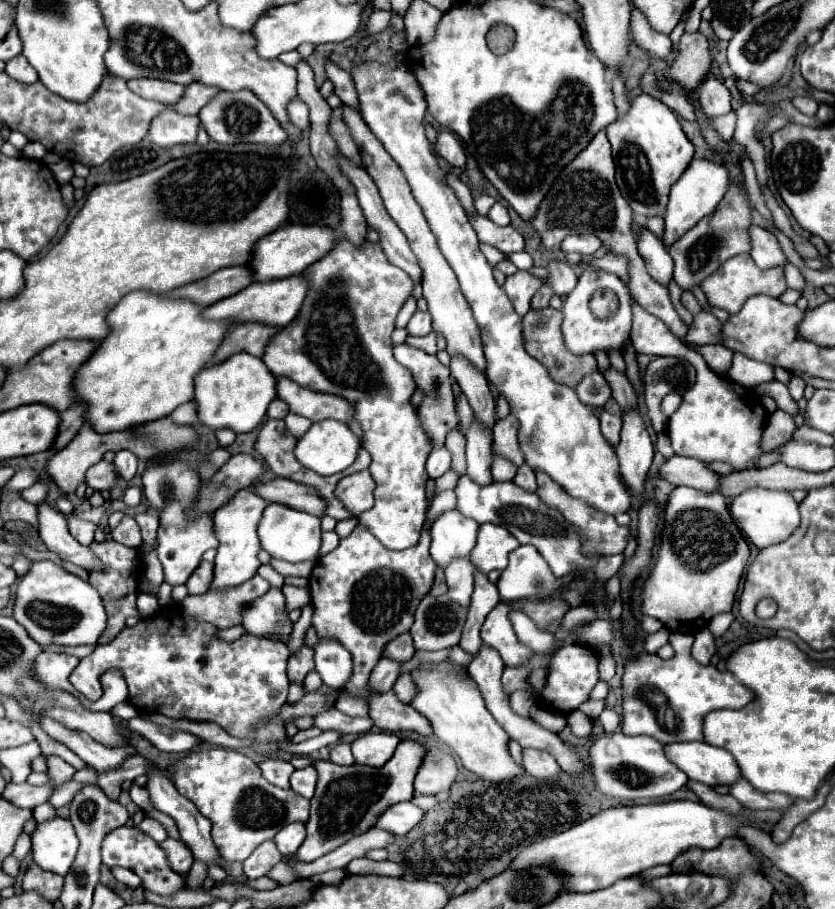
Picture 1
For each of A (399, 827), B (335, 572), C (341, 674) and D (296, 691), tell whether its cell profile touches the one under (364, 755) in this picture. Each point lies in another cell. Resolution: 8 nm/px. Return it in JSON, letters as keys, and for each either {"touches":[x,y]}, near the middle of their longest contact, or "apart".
{"A":"apart","B":{"touches":[390,732]},"C":"apart","D":"apart"}

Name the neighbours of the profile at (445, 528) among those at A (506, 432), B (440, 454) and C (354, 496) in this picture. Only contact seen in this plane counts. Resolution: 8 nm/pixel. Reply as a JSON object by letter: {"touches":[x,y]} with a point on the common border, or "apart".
{"A":"apart","B":"apart","C":"apart"}

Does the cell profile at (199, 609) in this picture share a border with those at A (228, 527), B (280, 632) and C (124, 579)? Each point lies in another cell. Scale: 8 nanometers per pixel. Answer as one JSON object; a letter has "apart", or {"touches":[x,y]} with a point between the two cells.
{"A":{"touches":[233,586]},"B":{"touches":[252,604]},"C":"apart"}

